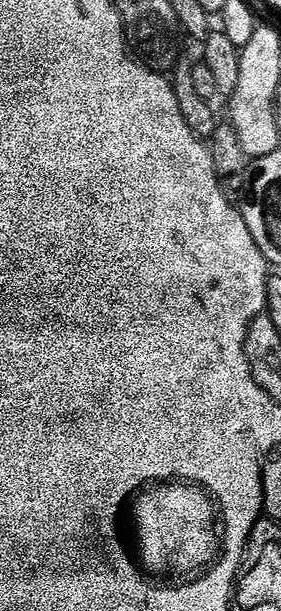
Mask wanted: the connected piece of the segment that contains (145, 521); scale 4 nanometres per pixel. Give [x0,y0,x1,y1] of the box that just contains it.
[116,476,232,590]

